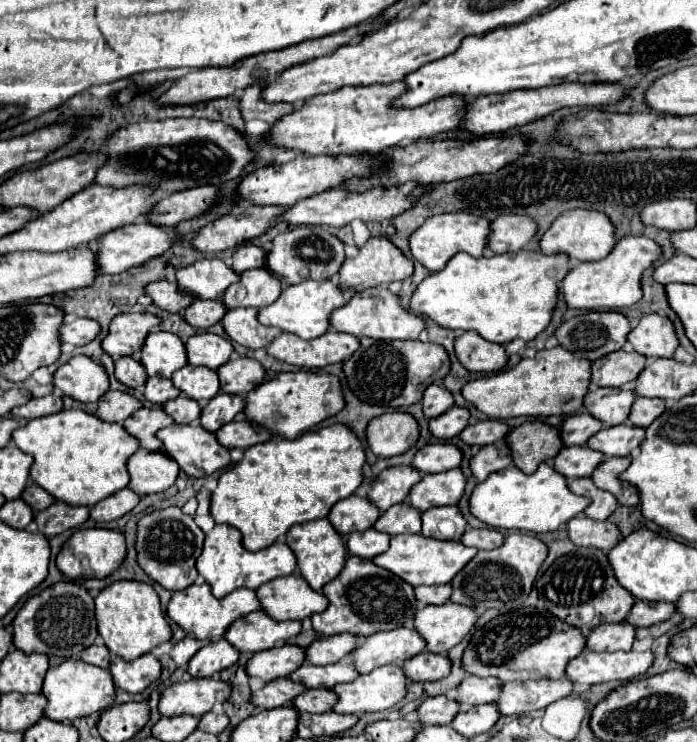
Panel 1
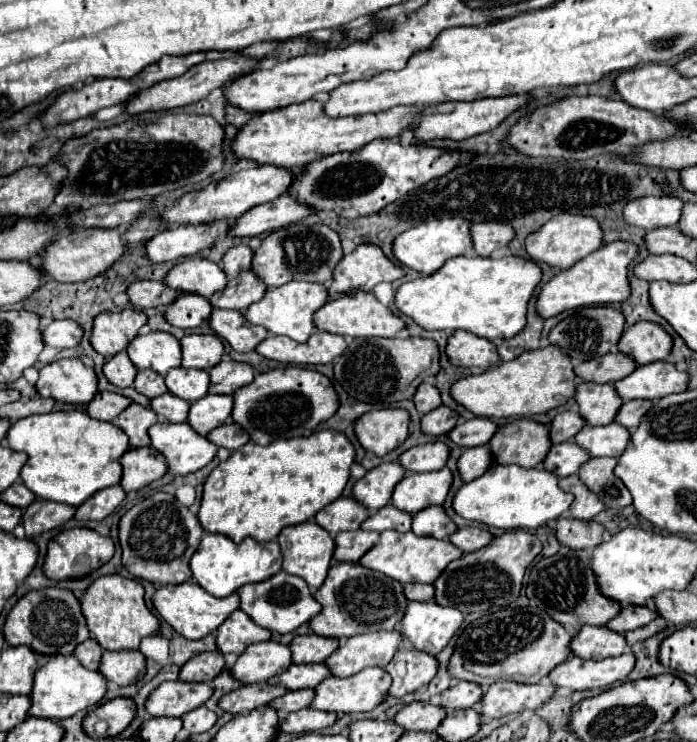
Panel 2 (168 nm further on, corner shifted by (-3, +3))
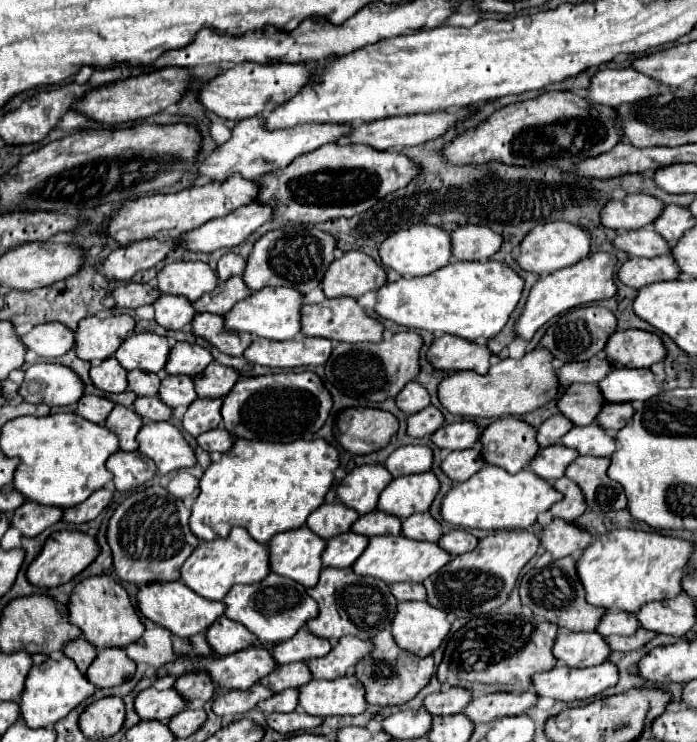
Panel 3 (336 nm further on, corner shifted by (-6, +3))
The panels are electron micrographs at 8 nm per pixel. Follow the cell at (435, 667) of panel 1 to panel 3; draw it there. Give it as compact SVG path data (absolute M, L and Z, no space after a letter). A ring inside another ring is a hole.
M382 631L382 635L374 637L374 653L362 659L358 667L354 669L354 675L364 683L366 687L366 701L376 705L402 705L418 695L420 689L424 689L434 675L434 661L432 657L418 657L410 651L404 651L398 647L390 631Z

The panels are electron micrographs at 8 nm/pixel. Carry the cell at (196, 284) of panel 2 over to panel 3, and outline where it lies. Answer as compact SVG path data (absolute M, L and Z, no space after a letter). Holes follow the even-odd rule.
M178 261L166 265L158 273L158 291L164 295L184 295L190 301L200 299L204 293L218 285L216 271L202 261Z

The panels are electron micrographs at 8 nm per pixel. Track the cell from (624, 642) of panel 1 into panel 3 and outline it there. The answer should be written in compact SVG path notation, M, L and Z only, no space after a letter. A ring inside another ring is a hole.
M560 629L554 643L554 655L570 667L592 667L608 659L610 645L596 631L573 633Z

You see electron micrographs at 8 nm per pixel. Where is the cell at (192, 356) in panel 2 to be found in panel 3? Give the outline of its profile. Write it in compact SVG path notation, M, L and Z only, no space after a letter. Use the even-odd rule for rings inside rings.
M174 343L170 353L164 371L172 375L196 377L214 361L212 353L198 343Z

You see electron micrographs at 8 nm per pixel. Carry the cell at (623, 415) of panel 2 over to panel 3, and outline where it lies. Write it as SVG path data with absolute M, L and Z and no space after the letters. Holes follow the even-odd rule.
M606 403L598 415L598 425L602 425L606 431L618 431L624 427L634 415L634 407L630 403Z

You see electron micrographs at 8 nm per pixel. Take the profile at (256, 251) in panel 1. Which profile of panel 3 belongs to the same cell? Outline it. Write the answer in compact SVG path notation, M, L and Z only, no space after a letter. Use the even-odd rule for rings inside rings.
M226 253L226 255L220 257L216 273L218 273L220 281L226 281L226 279L230 279L230 277L234 277L234 275L242 275L244 269L246 269L246 259L244 259L242 255Z

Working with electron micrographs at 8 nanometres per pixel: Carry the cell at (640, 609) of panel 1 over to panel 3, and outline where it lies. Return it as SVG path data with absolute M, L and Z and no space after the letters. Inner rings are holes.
M606 611L606 615L602 617L600 625L596 627L596 631L604 637L610 635L634 635L638 631L640 623L636 619L636 615L626 613L626 611Z

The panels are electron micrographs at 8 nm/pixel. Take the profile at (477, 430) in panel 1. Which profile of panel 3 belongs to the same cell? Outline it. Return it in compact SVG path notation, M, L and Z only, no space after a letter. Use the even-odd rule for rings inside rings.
M460 421L452 425L442 425L434 435L432 441L440 449L456 451L456 449L470 449L478 443L482 429L474 421Z

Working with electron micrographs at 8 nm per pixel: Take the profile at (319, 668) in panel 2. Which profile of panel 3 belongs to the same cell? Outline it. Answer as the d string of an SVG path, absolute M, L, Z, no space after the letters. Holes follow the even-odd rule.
M288 663L288 665L280 665L276 671L272 671L266 679L262 679L264 685L268 685L274 693L280 693L288 687L302 687L308 681L312 681L312 673L308 669L308 665L302 663Z

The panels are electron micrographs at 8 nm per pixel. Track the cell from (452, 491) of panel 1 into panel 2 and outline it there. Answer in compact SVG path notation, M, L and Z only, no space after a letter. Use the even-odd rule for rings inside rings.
M447 467L429 473L405 475L391 495L391 503L407 513L417 513L429 505L443 505L453 475Z

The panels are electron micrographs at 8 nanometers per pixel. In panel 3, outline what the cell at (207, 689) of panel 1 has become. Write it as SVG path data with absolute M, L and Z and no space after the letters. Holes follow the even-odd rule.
M148 687L138 693L134 707L140 719L156 719L166 723L168 719L172 719L172 715L178 715L180 711L184 711L188 703L176 689L158 691L154 687Z

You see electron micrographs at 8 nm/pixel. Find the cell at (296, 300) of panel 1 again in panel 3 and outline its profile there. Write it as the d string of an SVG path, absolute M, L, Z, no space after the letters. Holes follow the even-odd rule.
M264 287L252 293L248 299L236 303L234 311L226 313L224 319L226 319L226 327L232 331L246 331L272 341L286 341L286 339L294 339L302 329L300 323L302 305L304 305L304 295L292 287Z

